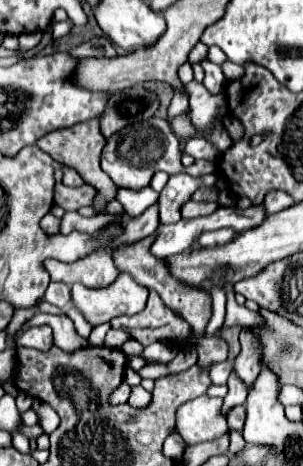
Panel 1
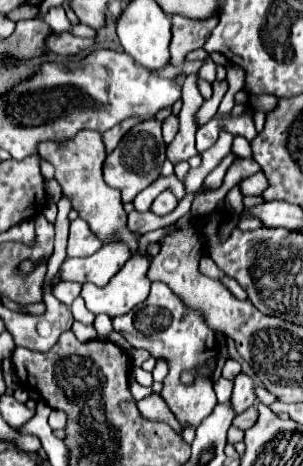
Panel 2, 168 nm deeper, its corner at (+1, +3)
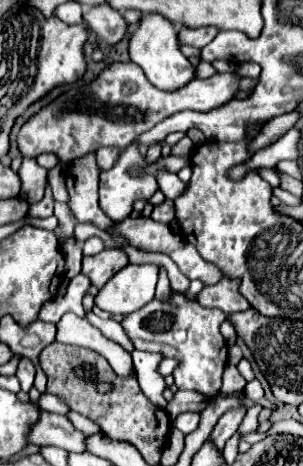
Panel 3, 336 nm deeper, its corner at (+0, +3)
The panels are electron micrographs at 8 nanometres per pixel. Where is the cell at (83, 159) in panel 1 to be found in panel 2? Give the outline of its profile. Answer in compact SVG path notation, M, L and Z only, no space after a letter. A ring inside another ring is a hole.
M79 132L79 136L75 136L75 140L67 144L67 148L63 148L61 144L43 144L43 148L39 148L39 156L55 166L55 180L61 186L61 194L71 200L73 210L79 212L79 216L89 224L93 234L99 236L103 244L111 242L127 244L131 256L135 256L139 252L139 242L127 228L127 212L123 210L121 196L115 188L109 188L105 184L101 174L107 156L101 136L97 132Z

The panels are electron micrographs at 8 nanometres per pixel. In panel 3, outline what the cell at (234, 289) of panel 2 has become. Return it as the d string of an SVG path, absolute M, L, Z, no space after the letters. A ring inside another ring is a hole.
M224 276L224 280L220 280L220 284L216 284L216 286L206 286L196 296L196 302L206 308L208 306L222 308L226 314L250 308L248 300L244 300L244 296L240 296L240 292L238 292L238 282L228 276Z

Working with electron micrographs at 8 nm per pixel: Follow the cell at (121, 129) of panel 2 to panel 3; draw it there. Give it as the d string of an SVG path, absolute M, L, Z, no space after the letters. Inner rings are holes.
M98 148L96 150L96 160L102 170L108 170L116 162L118 156L120 156L120 148Z

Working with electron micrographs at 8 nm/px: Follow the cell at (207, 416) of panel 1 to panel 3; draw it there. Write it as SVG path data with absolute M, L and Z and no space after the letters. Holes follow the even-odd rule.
M174 290L170 296L172 298L166 302L158 298L150 300L144 308L124 316L120 324L136 350L161 353L164 358L178 360L178 366L172 372L178 390L194 390L212 400L220 394L222 370L228 360L228 348L218 330L226 314L218 308L202 308L198 302Z

